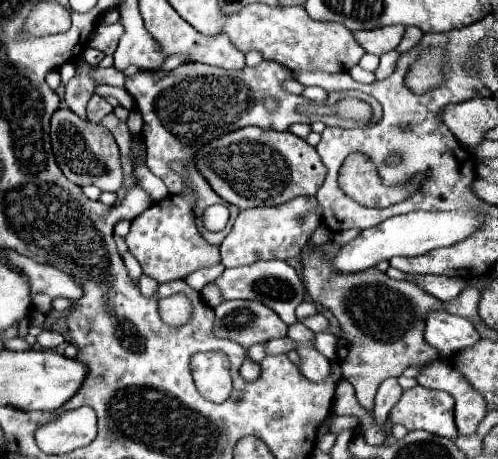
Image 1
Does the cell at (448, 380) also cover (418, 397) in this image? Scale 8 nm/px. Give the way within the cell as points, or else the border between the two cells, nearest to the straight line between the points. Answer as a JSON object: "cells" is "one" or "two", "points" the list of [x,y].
{"cells":"two","points":[[419,386],[428,389],[447,391],[450,395],[452,395],[455,401],[455,424],[457,427],[457,436]]}

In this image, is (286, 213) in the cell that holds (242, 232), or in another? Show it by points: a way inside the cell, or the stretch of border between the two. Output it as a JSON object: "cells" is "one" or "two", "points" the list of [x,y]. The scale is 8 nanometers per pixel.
{"cells":"one","points":[[264,223]]}

